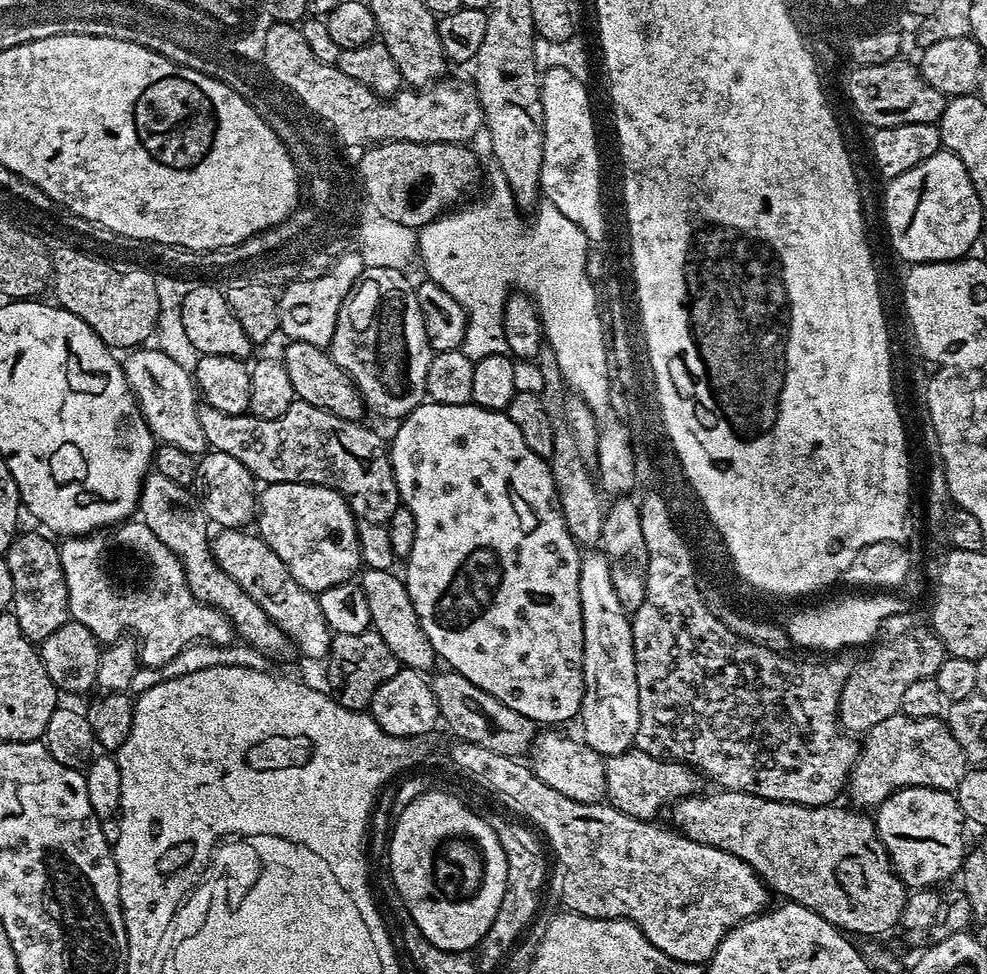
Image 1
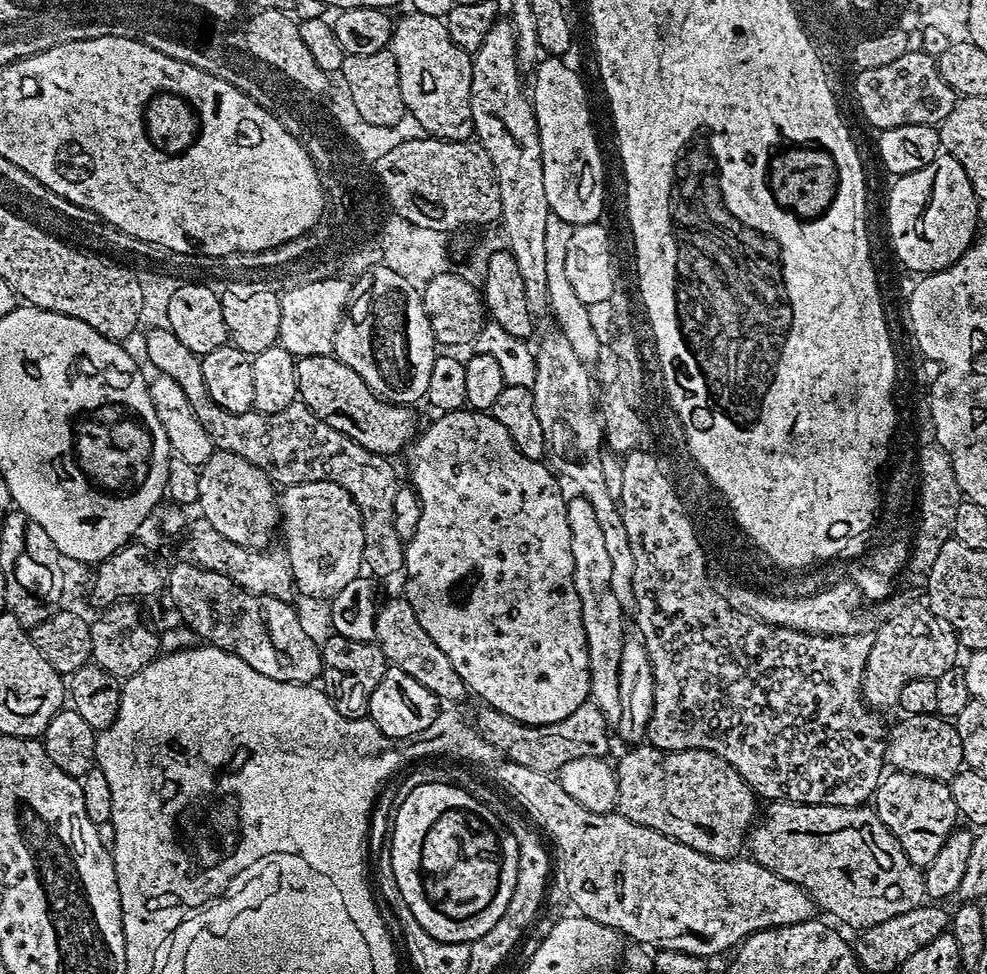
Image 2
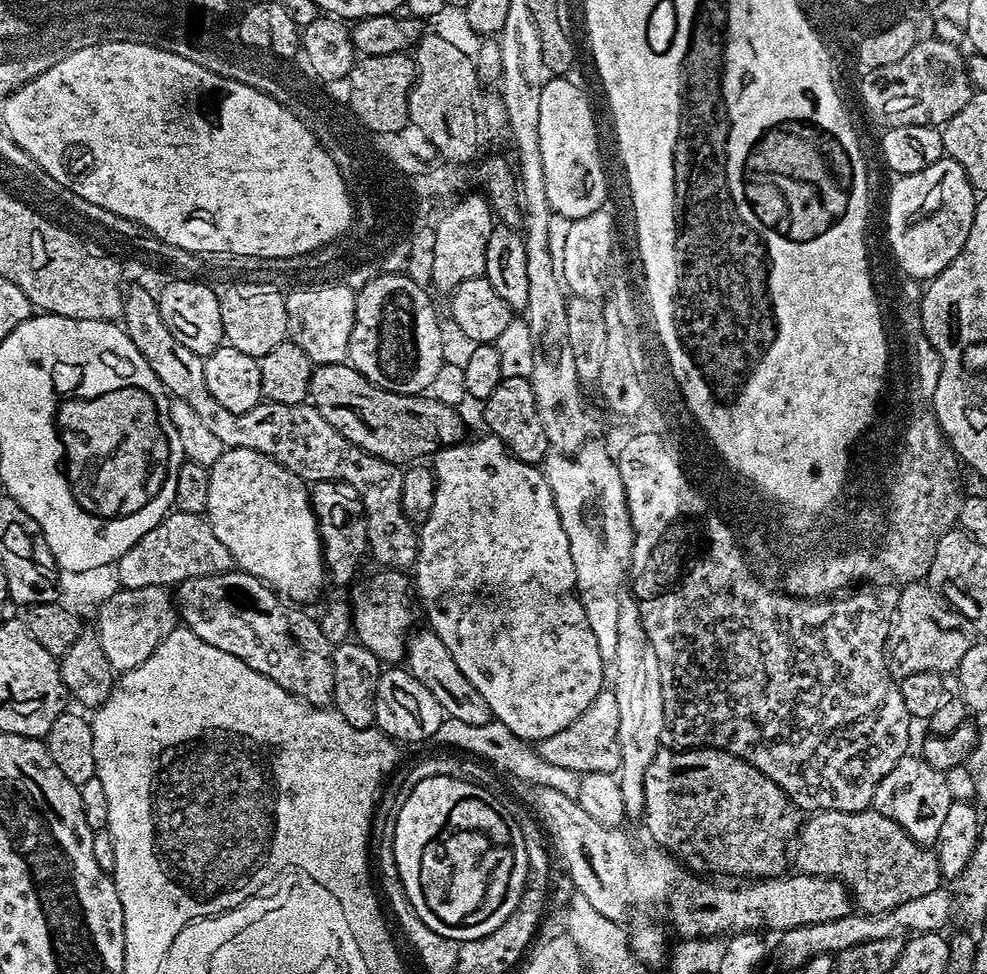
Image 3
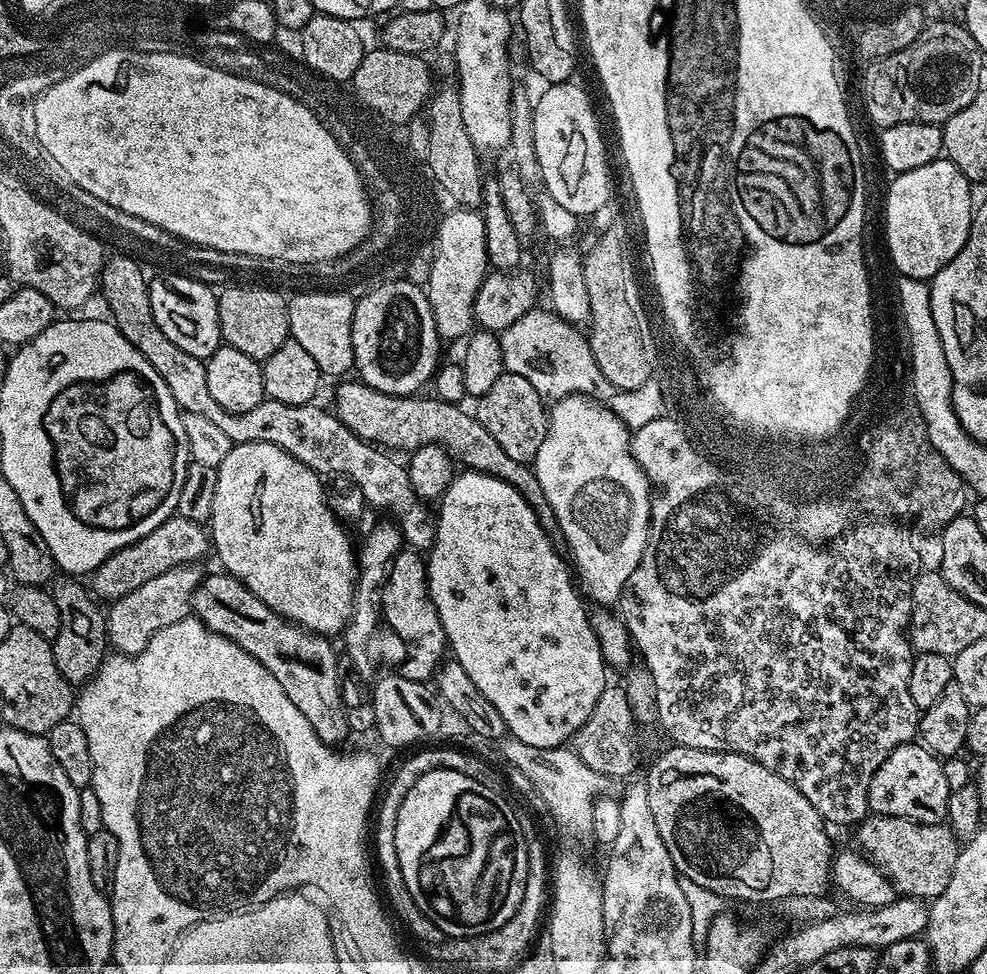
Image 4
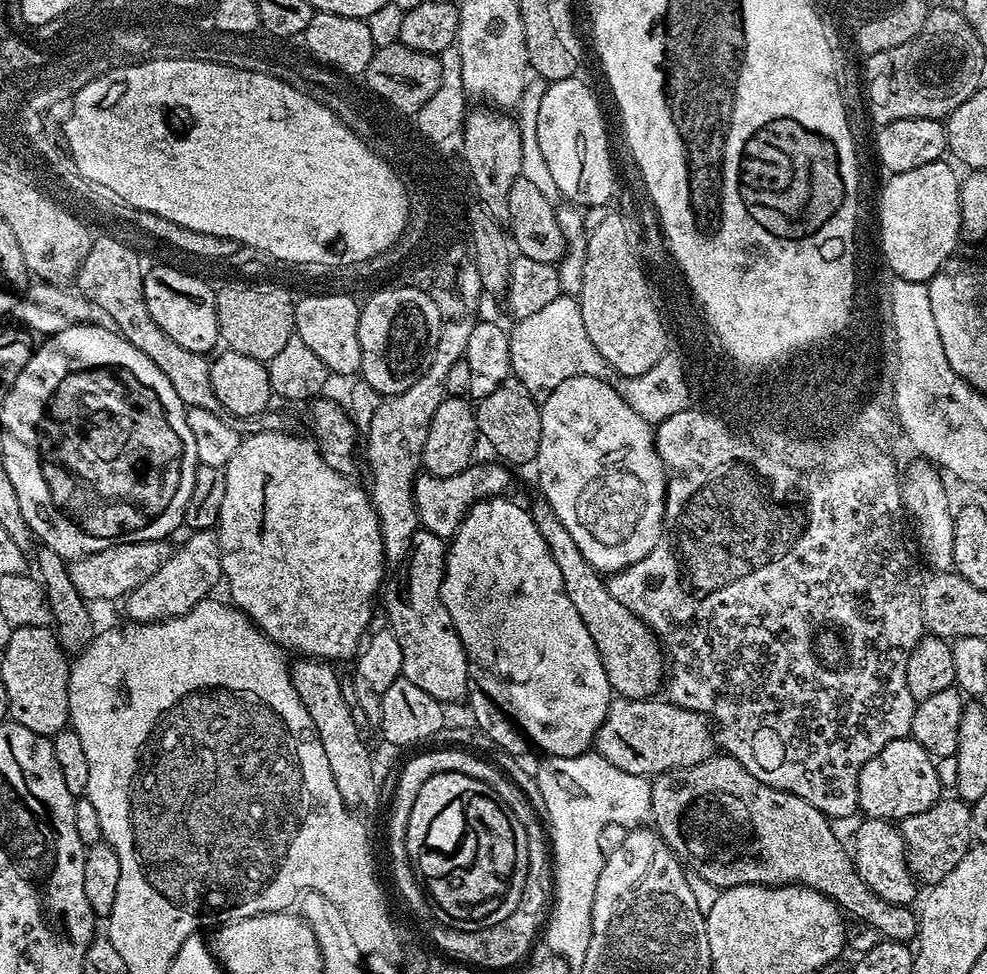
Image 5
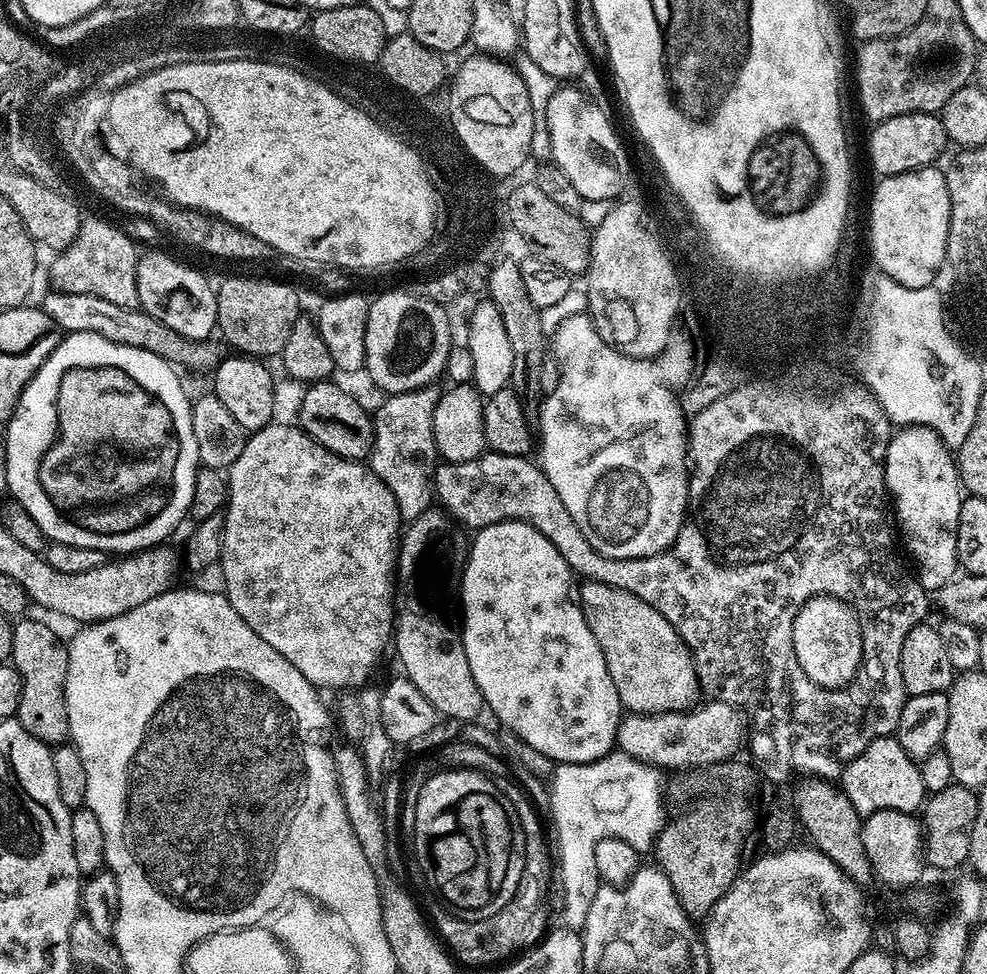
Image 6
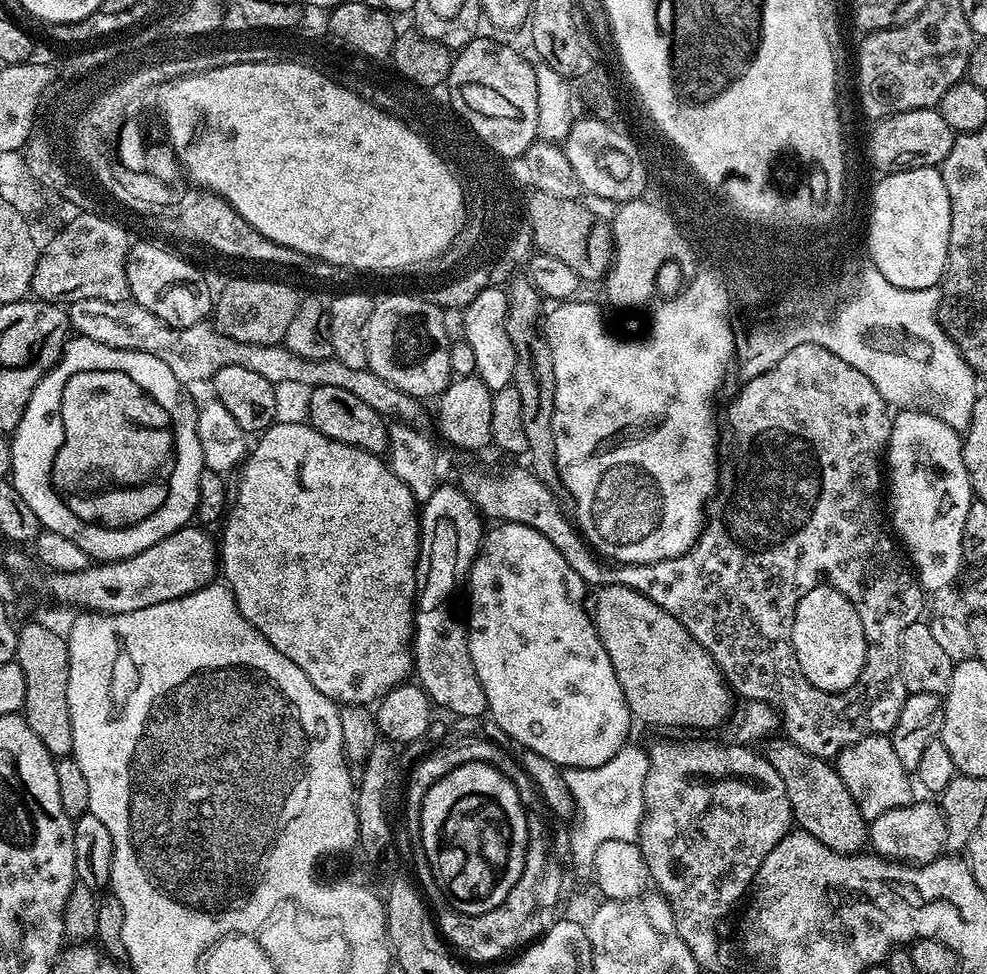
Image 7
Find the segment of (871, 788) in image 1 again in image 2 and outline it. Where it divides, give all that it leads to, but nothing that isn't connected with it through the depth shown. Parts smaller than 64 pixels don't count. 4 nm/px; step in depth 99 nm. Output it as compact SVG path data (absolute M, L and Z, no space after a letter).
M939 714L934 716L909 716L905 715L903 717L904 721L901 722L900 725L897 726L896 729L891 729L890 735L886 740L886 760L889 765L895 771L898 772L909 772L910 774L918 774L919 776L925 776L926 778L934 778L935 780L949 781L954 778L954 774L958 774L960 769L964 767L964 759L962 758L962 738L958 734L958 730L956 729L955 723L951 719L945 718Z

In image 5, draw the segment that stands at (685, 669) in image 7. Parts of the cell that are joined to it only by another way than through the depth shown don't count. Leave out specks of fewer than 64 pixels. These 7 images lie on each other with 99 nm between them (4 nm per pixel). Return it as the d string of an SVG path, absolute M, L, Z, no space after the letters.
M537 500L537 504L530 508L532 521L538 526L554 562L558 562L566 598L574 602L578 618L586 622L586 630L590 630L590 638L594 638L598 658L602 658L602 670L606 670L608 685L617 697L626 700L653 699L666 680L666 653L659 636L645 620L635 616L622 602L618 602L618 598L614 598L614 594L610 594L601 573L589 566L574 538L570 538L570 530L562 526L547 500Z

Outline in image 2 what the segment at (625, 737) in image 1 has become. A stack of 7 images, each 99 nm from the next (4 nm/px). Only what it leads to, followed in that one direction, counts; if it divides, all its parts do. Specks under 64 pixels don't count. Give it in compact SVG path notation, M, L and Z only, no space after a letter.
M585 498L569 499L568 521L570 522L570 546L574 554L574 582L580 599L582 622L586 630L586 646L588 647L588 669L590 670L590 700L602 710L609 725L619 725L622 714L622 698L618 694L618 674L622 666L622 646L626 639L624 624L620 621L622 609L610 590L610 554L606 554L606 542L602 539L602 530L598 526L598 518L590 502Z

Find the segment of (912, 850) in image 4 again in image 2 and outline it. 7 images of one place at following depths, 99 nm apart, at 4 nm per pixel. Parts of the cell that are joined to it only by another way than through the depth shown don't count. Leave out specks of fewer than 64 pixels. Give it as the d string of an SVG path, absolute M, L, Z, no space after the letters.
M778 800L765 808L768 809L764 817L762 812L753 823L746 841L747 847L752 847L751 859L803 888L821 913L833 912L842 923L849 924L855 930L863 930L878 926L878 922L886 922L886 918L898 918L898 914L906 914L906 910L914 910L925 903L923 871L906 858L906 850L902 850L898 838L894 838L882 818L878 818L875 807L847 808Z

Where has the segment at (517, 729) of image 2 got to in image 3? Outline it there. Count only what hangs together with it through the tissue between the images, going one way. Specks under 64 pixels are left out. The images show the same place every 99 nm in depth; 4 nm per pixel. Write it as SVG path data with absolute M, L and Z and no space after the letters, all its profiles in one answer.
M601 690L566 726L566 730L558 730L558 734L550 734L550 738L539 741L538 751L546 762L553 766L562 766L565 770L574 770L578 774L585 772L615 773L620 766L620 747L616 741L618 734L618 702L612 690Z

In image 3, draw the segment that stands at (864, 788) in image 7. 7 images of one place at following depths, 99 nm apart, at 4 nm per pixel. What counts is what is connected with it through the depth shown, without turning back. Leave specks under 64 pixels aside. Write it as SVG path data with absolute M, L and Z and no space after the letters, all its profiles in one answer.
M906 754L897 762L894 770L890 770L890 774L878 782L872 808L899 824L910 838L925 846L932 846L938 838L938 830L942 830L942 821L945 820L953 799L946 786L944 773L930 766L919 755L912 755Z

